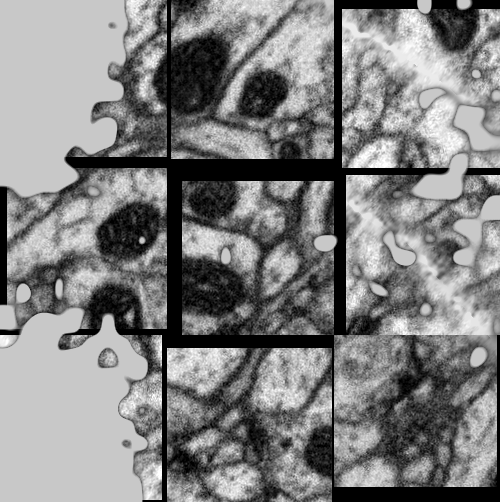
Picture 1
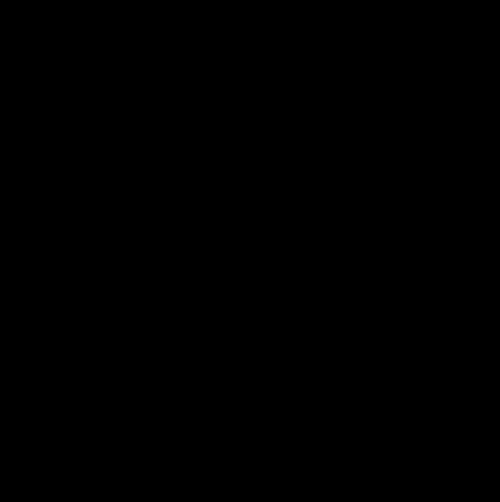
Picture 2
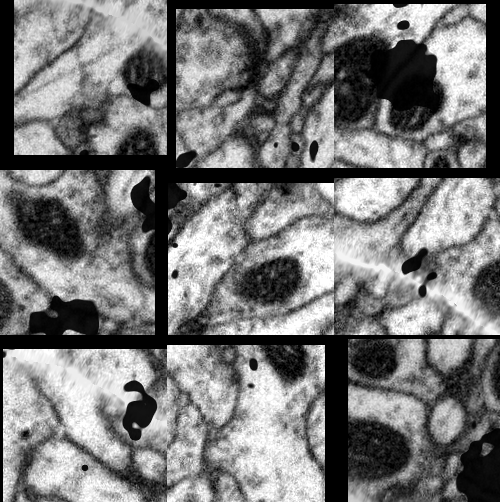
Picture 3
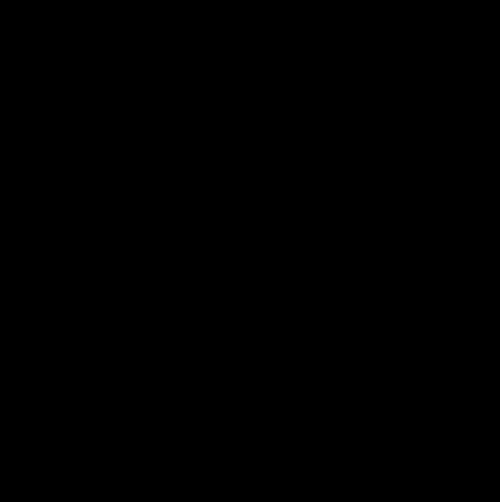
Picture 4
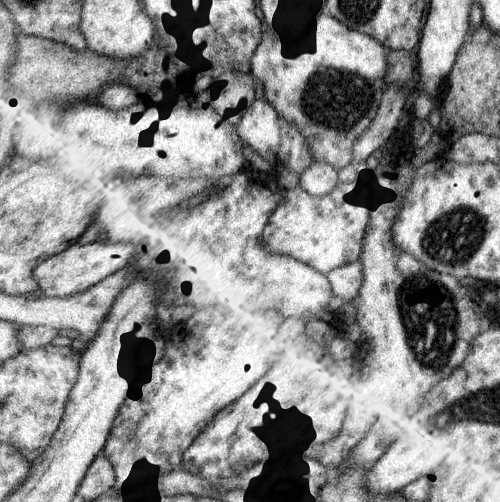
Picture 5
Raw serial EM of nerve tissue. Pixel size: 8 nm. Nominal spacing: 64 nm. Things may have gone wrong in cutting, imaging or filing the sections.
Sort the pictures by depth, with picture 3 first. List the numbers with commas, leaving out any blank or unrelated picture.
3, 1, 5

